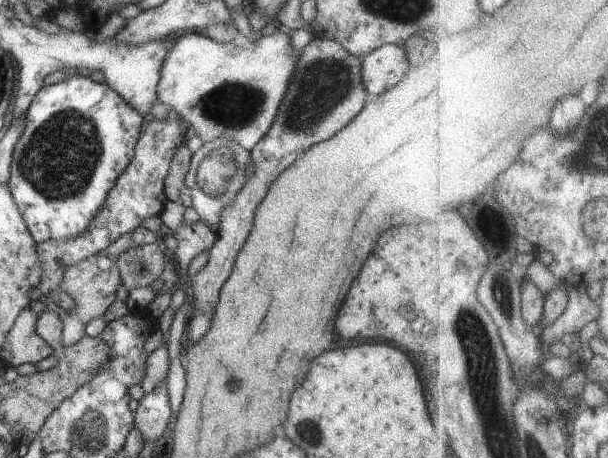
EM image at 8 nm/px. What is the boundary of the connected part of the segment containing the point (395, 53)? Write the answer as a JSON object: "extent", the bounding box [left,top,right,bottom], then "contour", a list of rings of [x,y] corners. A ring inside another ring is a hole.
{"extent":[361,45,410,98],"contour":[[[382,45],[361,60],[362,83],[371,98],[382,95],[402,80],[410,66],[402,46]]]}

